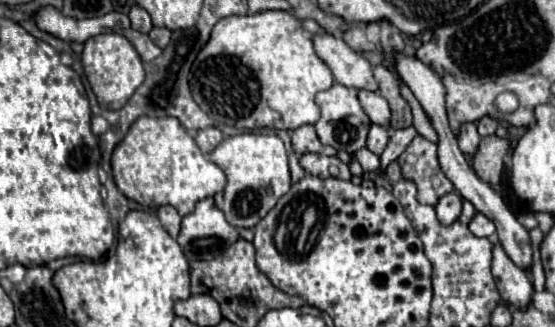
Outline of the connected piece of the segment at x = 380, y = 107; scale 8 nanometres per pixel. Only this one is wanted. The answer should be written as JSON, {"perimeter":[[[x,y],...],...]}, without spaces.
{"perimeter":[[[358,90],[358,100],[360,100],[364,112],[368,114],[368,118],[374,124],[380,124],[380,126],[388,128],[388,124],[390,124],[390,106],[378,92]]]}

